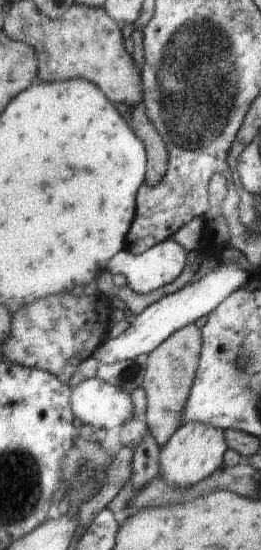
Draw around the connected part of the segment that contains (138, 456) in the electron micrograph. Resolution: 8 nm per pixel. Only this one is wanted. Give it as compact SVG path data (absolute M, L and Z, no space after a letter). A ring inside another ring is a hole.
M151 432L147 433L143 443L139 443L139 447L133 452L130 480L136 491L145 483L149 483L153 477L160 475L159 452L160 445Z

